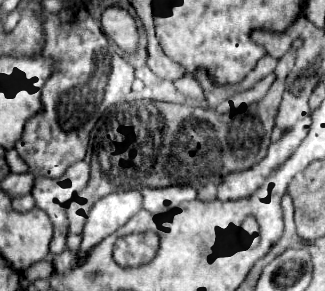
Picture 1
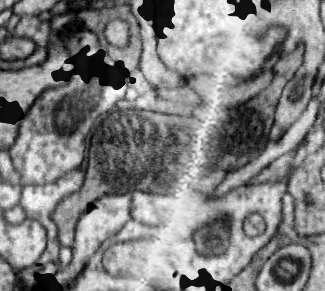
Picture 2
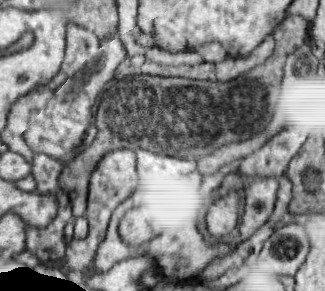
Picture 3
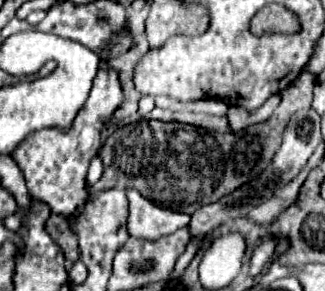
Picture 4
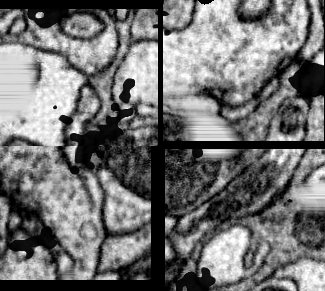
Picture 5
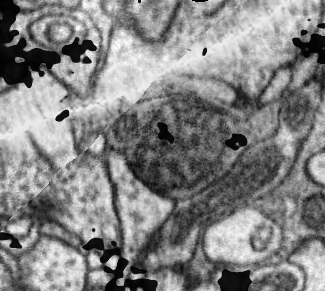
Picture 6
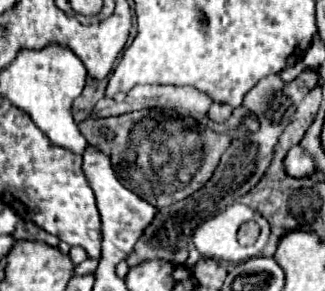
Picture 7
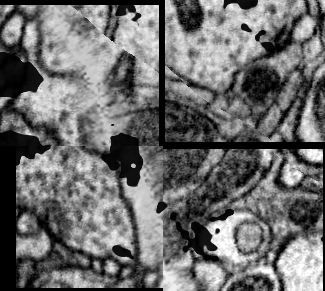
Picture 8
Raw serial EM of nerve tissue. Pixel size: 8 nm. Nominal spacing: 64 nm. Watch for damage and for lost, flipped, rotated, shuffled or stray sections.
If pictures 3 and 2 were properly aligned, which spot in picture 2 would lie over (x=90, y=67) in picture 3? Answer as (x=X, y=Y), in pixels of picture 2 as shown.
(x=81, y=99)

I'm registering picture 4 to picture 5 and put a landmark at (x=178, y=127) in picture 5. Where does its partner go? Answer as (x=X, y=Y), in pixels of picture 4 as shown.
(x=189, y=135)

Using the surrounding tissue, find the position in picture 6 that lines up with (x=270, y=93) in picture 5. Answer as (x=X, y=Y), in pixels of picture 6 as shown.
(x=282, y=83)

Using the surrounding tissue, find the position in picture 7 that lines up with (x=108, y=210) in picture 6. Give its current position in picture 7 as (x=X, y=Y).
(x=93, y=212)

